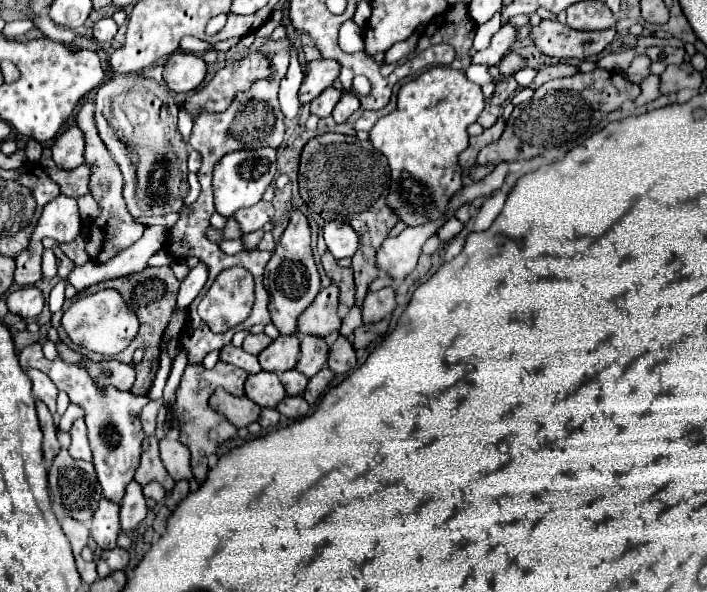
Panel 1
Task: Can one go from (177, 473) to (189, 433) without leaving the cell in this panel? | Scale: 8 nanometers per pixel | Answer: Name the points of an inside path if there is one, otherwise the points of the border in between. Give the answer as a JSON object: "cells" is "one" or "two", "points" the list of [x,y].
{"cells":"two","points":[[178,419],[180,426],[179,440],[190,450],[191,470],[195,478]]}

